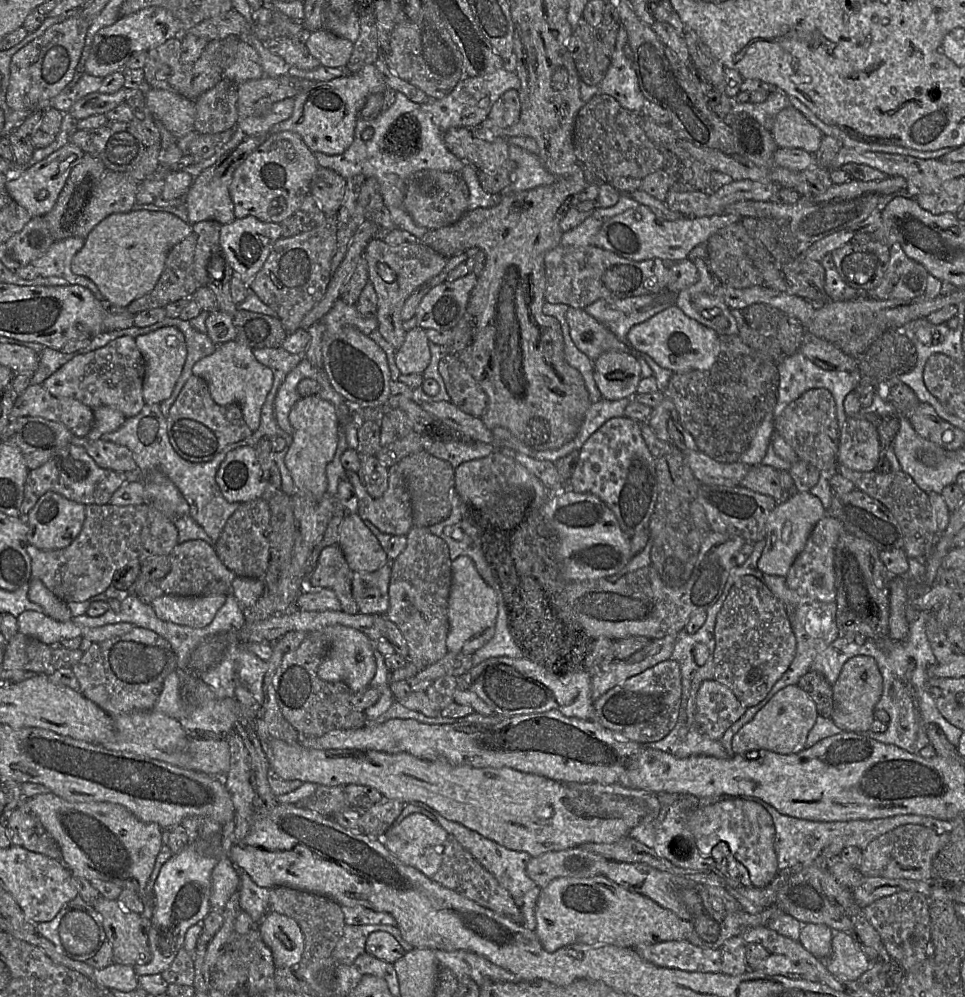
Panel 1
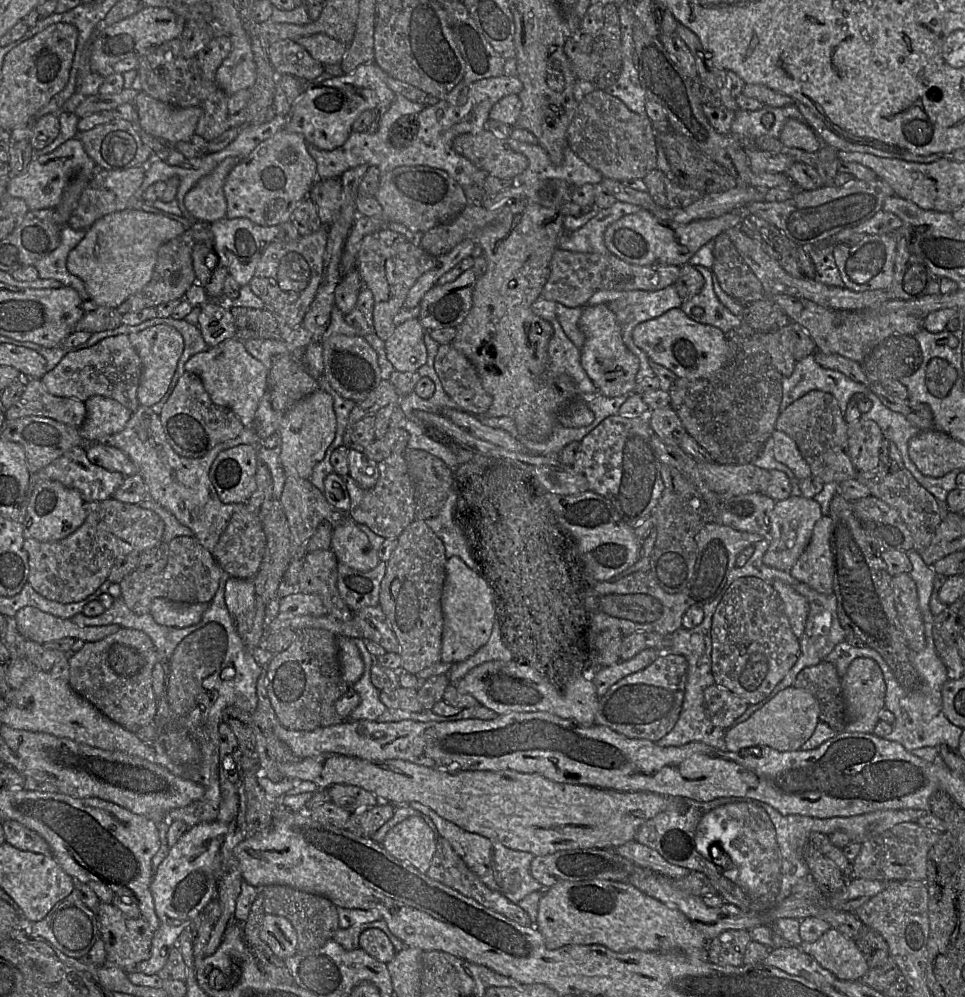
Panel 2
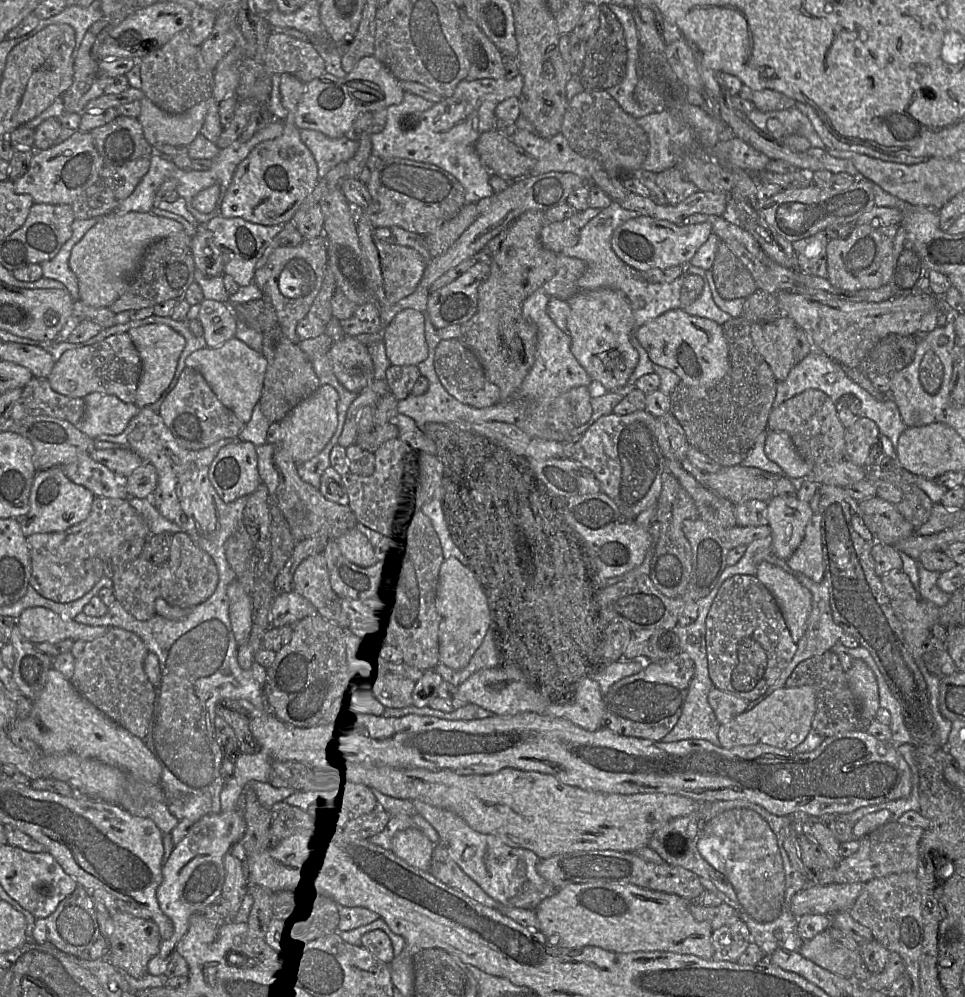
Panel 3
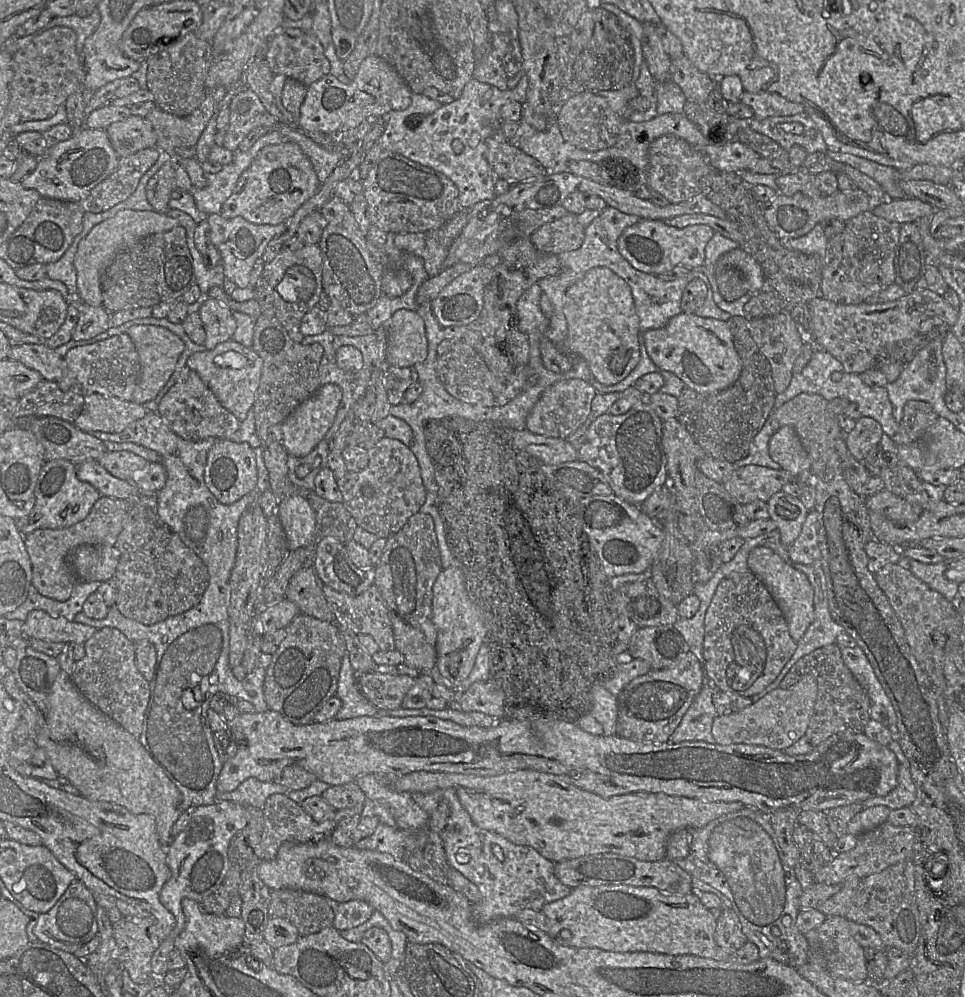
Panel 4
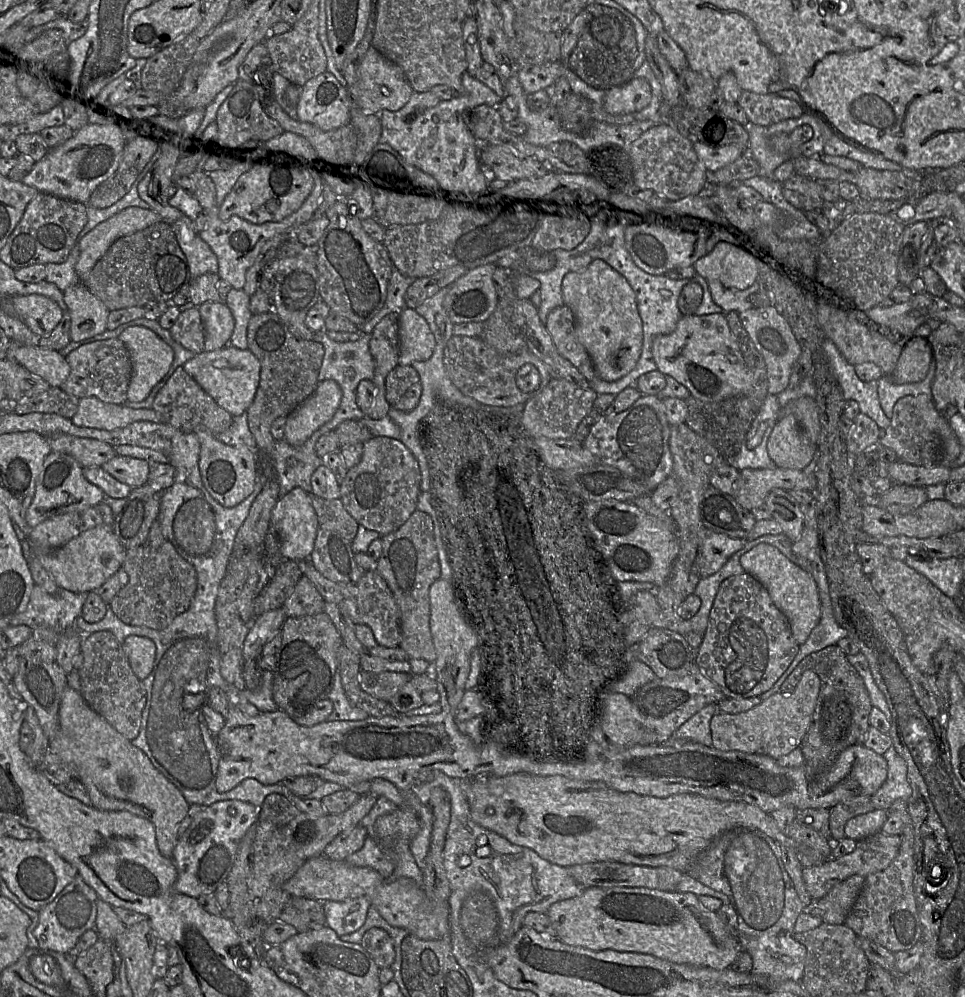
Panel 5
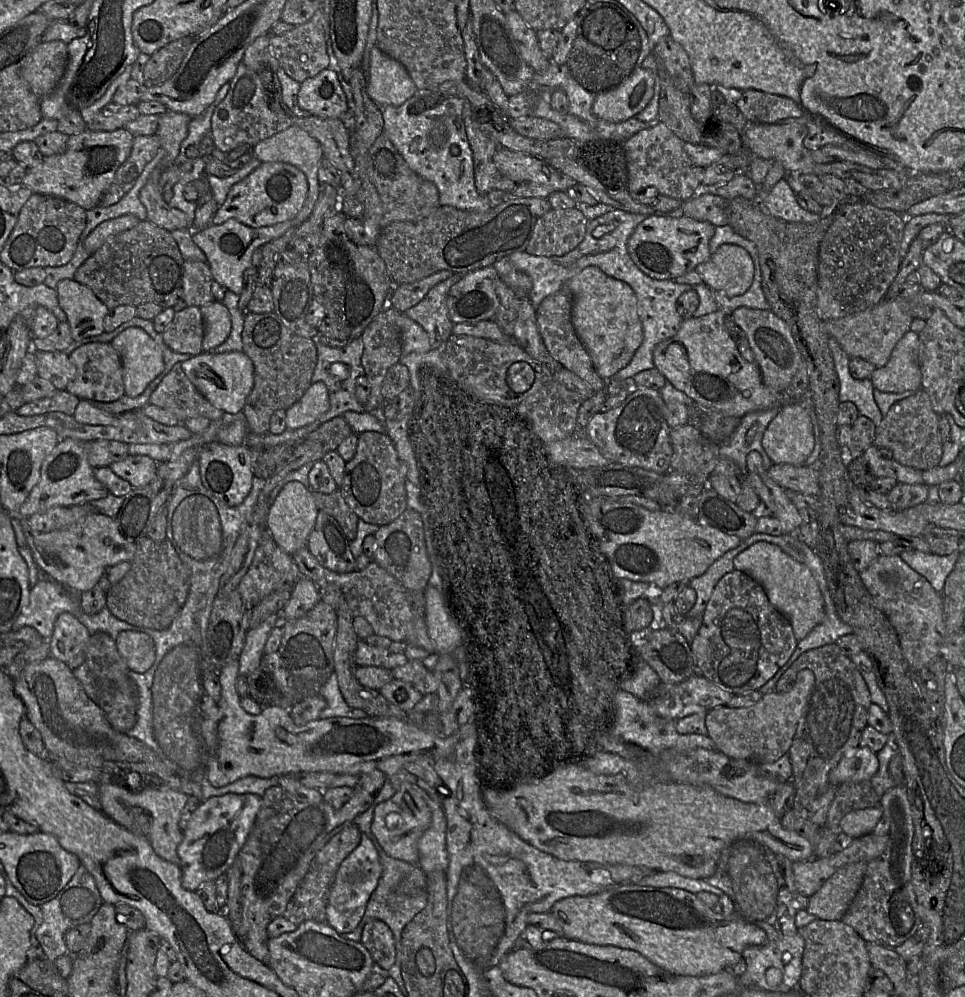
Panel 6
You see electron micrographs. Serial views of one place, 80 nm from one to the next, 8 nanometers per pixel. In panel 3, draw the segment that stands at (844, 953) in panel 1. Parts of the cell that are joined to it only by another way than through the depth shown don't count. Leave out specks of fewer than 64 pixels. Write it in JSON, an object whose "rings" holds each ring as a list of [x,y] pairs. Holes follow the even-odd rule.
{"rings":[[[828,929],[820,932],[811,940],[805,940],[799,952],[821,968],[848,979],[853,978],[857,966],[860,966],[863,962],[860,951],[849,949],[840,942],[834,940],[830,936]]]}

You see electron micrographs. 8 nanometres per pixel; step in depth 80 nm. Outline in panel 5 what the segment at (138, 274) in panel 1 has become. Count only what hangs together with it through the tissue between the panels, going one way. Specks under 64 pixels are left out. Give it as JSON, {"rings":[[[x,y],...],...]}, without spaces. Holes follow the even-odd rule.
{"rings":[[[128,207],[98,224],[80,242],[80,256],[75,266],[79,282],[117,239],[162,221],[151,209]]]}

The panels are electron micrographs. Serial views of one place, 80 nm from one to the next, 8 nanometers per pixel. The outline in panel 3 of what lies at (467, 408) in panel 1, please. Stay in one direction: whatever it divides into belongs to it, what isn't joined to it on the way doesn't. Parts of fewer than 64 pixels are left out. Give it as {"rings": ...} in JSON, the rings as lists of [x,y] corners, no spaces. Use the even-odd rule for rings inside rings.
{"rings":[[[441,340],[436,349],[434,367],[445,390],[459,402],[479,409],[500,402],[499,388],[486,378],[478,358],[461,340]]]}

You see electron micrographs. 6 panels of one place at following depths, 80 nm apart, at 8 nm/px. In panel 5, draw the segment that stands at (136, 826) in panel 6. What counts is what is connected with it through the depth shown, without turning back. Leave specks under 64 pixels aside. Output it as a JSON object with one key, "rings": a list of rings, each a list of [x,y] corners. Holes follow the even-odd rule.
{"rings":[[[67,687],[62,695],[59,711],[58,711],[58,719],[59,719],[59,728],[56,735],[53,738],[49,739],[48,749],[59,756],[61,760],[66,763],[74,772],[74,779],[78,779],[85,786],[90,799],[92,801],[91,805],[99,810],[104,811],[127,811],[134,815],[141,816],[150,820],[155,827],[155,836],[156,843],[160,853],[168,858],[172,858],[174,847],[177,843],[178,832],[177,826],[180,821],[187,814],[188,808],[190,804],[185,800],[183,794],[176,788],[176,786],[171,783],[160,771],[158,771],[147,755],[138,747],[134,746],[131,740],[124,737],[120,734],[115,728],[113,728],[104,718],[102,718],[99,714],[97,714],[85,701],[82,694],[71,687]]]}

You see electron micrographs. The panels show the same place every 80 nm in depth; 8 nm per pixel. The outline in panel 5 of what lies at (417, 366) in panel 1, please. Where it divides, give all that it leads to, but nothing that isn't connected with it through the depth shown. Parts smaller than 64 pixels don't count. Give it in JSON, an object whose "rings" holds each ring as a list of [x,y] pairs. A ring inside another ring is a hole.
{"rings":[[[403,309],[398,314],[398,365],[428,360],[434,350],[434,337],[426,320],[415,309]]]}

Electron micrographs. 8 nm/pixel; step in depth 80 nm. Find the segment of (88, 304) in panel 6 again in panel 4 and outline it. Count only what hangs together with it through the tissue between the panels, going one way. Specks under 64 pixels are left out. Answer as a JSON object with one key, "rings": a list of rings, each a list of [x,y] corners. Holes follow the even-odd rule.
{"rings":[[[70,298],[79,312],[77,325],[72,333],[72,340],[80,341],[92,338],[110,328],[110,312],[103,306],[91,306],[77,298]]]}

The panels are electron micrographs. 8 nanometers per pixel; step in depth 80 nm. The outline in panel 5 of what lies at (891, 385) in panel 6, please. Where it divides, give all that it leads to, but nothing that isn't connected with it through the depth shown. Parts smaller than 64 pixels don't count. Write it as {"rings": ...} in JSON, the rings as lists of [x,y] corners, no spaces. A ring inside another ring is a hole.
{"rings":[[[914,335],[905,344],[890,377],[895,384],[923,380],[932,362],[932,350],[927,339]]]}

